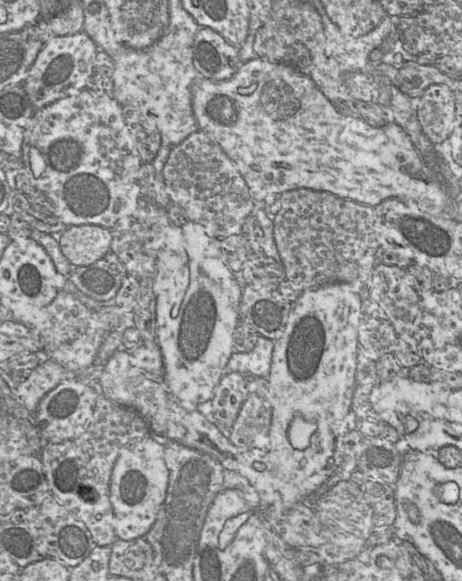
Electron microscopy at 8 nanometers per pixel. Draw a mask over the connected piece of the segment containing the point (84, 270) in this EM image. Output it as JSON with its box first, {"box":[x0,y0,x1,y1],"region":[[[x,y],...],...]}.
{"box":[67,250,127,303],"region":[[[110,250],[89,266],[73,267],[67,280],[86,296],[102,303],[111,303],[127,275],[125,266]]]}

